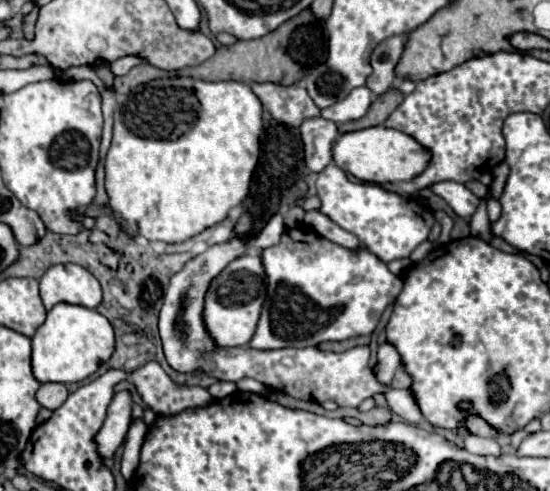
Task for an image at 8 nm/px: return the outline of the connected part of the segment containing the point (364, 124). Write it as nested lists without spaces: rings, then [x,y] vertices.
[[[389,89],[385,95],[379,95],[373,105],[369,107],[369,113],[357,121],[349,121],[349,123],[341,123],[339,125],[339,133],[351,133],[351,131],[359,131],[359,129],[367,129],[367,127],[377,127],[381,123],[385,123],[385,119],[395,111],[395,107],[403,101],[403,95],[395,89]]]

